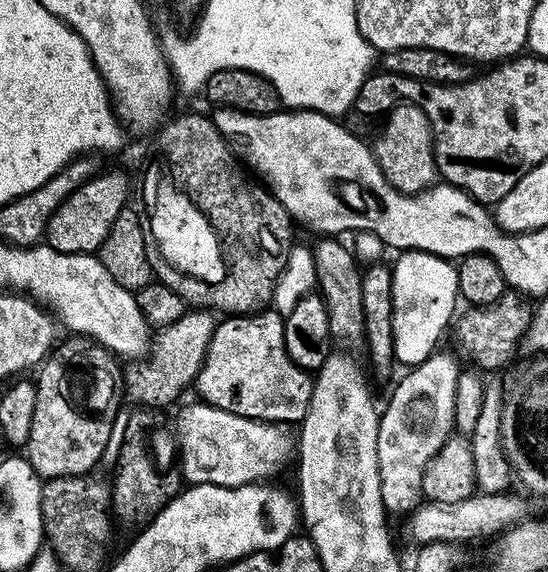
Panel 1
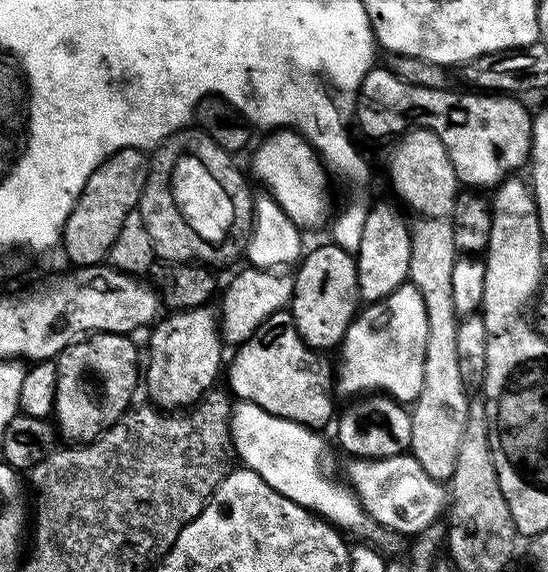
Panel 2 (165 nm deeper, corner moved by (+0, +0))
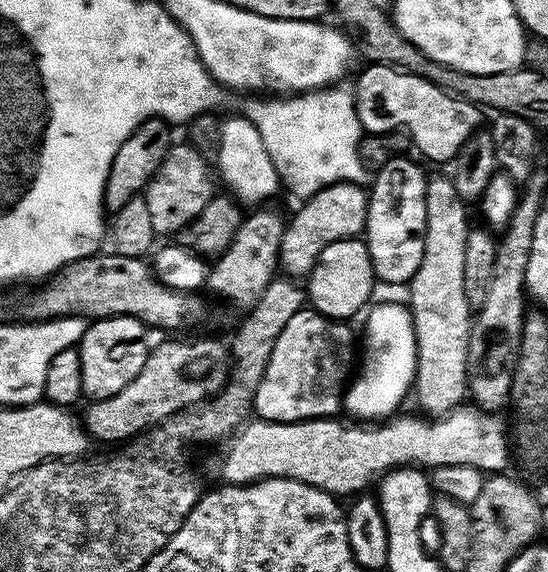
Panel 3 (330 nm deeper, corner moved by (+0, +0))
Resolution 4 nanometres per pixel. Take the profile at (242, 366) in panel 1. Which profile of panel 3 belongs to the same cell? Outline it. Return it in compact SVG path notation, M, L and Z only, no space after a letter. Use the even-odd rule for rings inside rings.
M303 306L278 334L269 356L264 377L256 392L255 415L276 424L295 424L301 420L322 420L337 415L344 403L348 371L352 368L352 332L343 320L330 320L311 306Z

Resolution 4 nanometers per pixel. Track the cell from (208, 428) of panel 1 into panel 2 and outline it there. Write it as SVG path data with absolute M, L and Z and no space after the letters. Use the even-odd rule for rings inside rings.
M410 452L386 459L351 459L347 481L358 492L363 507L372 519L396 533L415 536L437 523L445 513L450 494L447 487L422 467Z

